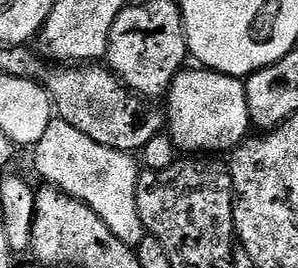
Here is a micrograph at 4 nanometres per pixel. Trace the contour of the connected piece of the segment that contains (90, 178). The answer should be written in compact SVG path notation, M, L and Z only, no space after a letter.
M55 120L47 128L47 132L43 132L43 140L39 140L36 146L32 147L31 154L33 154L34 168L45 177L44 181L48 185L56 186L65 194L86 202L97 213L99 220L103 220L103 224L107 224L107 228L111 228L111 232L115 232L115 236L123 240L123 244L136 248L147 236L145 226L141 223L141 217L137 211L139 162L132 153L112 150L103 144L95 144L95 140L83 136L79 128L71 128L71 124Z

